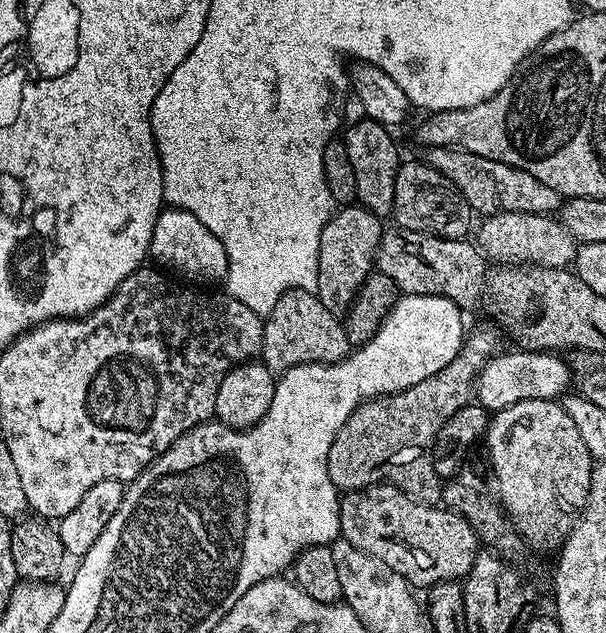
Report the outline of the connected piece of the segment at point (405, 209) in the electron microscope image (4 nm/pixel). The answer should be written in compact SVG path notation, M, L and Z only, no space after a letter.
M405 160L394 179L394 207L391 220L401 229L433 233L435 237L455 237L464 239L469 236L474 210L468 200L436 169L431 169L423 160Z

